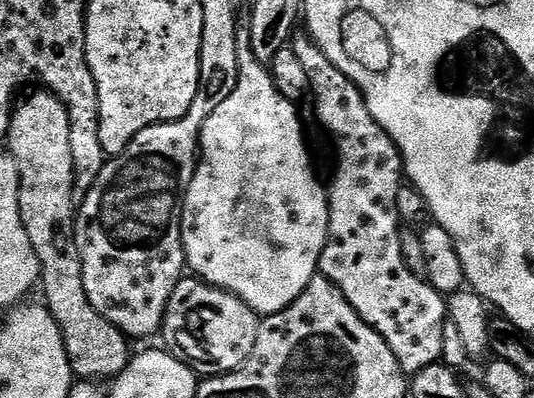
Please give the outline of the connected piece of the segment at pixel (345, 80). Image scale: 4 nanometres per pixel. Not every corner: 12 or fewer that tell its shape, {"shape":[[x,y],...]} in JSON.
{"shape":[[311,37],[290,48],[336,144],[319,272],[437,364],[448,307],[400,242],[404,159]]}

